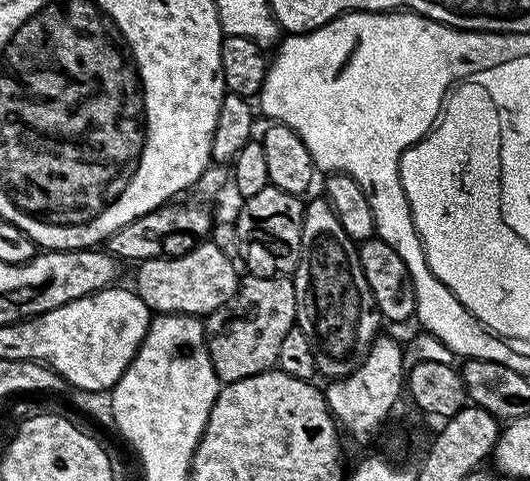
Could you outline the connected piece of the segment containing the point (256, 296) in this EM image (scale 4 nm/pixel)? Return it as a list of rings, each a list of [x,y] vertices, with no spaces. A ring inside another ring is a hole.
[[[244,275],[238,292],[229,303],[219,308],[218,315],[235,316],[231,321],[221,321],[219,333],[209,340],[211,365],[220,381],[240,380],[274,369],[281,338],[285,338],[289,329],[296,327],[294,279],[287,276]]]

